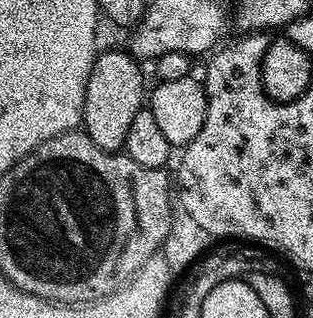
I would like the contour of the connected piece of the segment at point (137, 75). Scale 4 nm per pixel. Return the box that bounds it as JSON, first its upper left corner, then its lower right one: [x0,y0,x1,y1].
[82,48,145,153]

